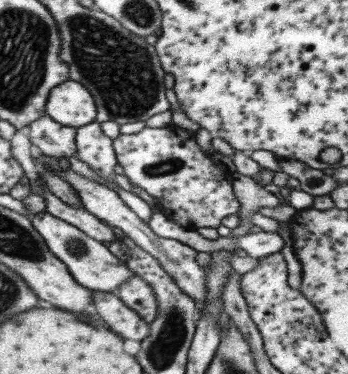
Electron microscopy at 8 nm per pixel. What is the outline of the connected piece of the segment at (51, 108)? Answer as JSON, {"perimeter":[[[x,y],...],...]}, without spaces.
{"perimeter":[[[67,79],[49,90],[45,114],[63,127],[76,129],[95,120],[96,107],[85,87]]]}

